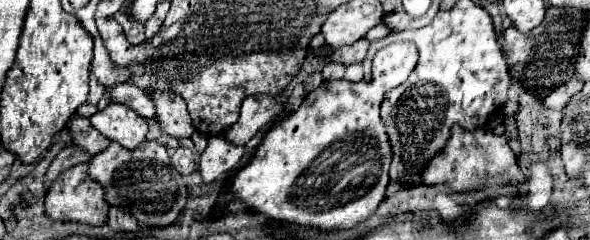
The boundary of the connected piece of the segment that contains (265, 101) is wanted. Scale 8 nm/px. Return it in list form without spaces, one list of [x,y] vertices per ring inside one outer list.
[[[255,94],[247,96],[243,106],[241,106],[241,118],[237,124],[233,124],[227,132],[225,138],[231,144],[241,144],[245,146],[261,128],[277,120],[283,112],[285,96],[265,96],[265,94]]]

